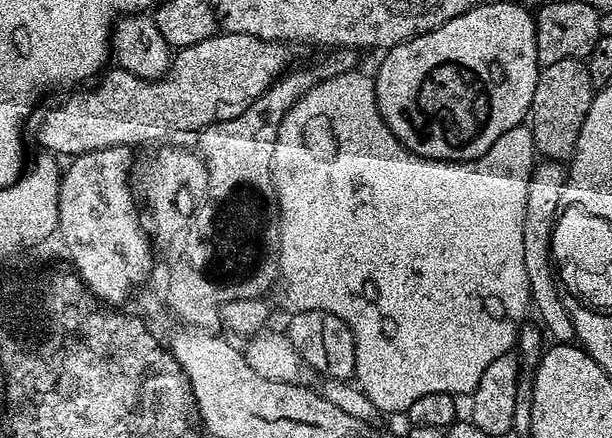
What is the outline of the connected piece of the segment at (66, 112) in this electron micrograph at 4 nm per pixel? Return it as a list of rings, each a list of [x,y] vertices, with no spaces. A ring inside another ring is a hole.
[[[224,31],[202,43],[194,43],[179,50],[175,54],[174,64],[163,79],[138,77],[114,69],[94,89],[76,95],[69,94],[68,99],[45,113],[38,129],[40,147],[60,157],[73,157],[108,146],[137,147],[140,143],[158,141],[167,133],[176,133],[179,129],[203,131],[217,121],[228,121],[236,117],[251,101],[257,101],[270,86],[275,85],[291,66],[288,64],[292,61],[292,49],[291,44],[282,41],[264,41],[254,35]]]

